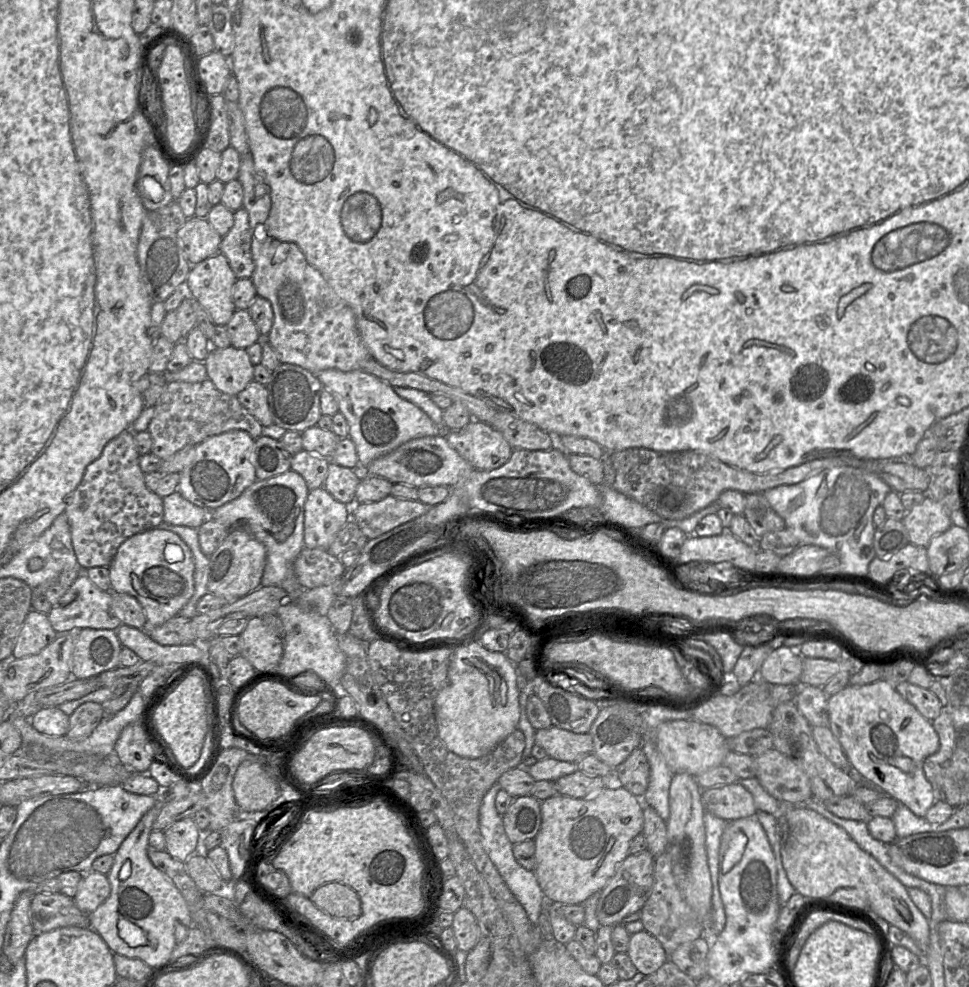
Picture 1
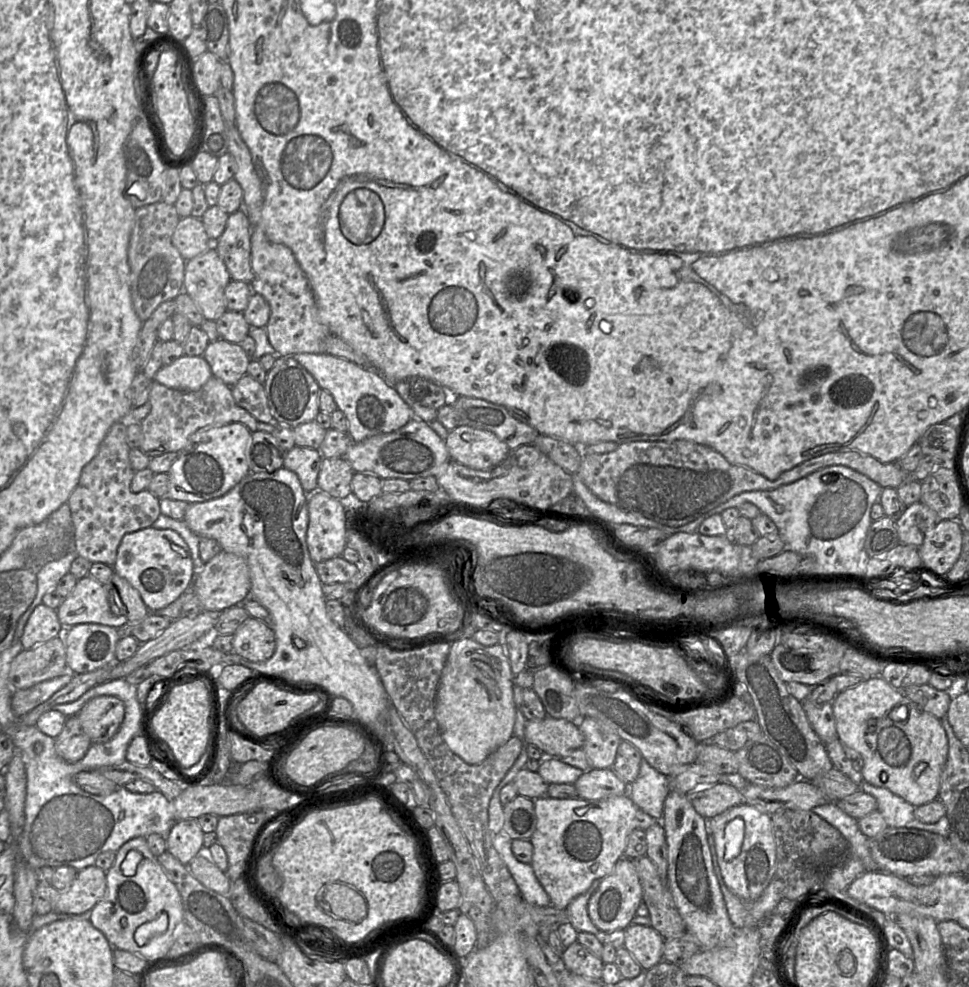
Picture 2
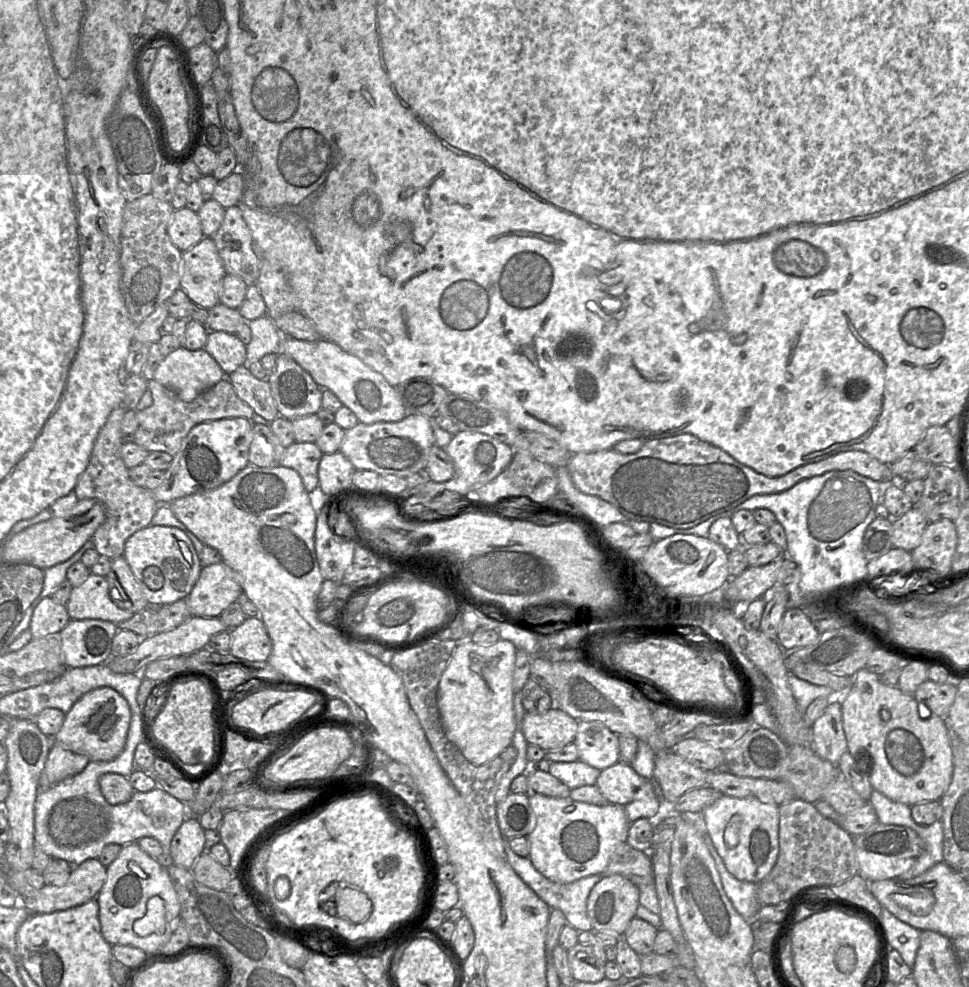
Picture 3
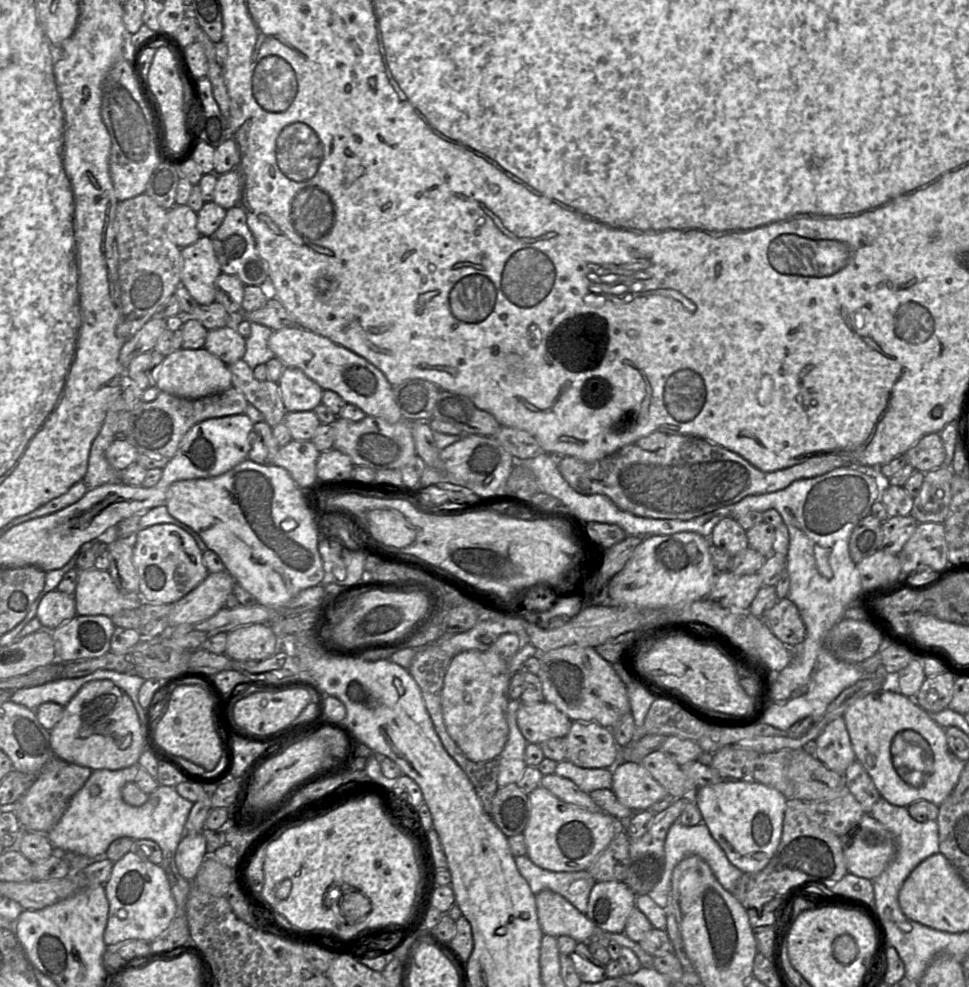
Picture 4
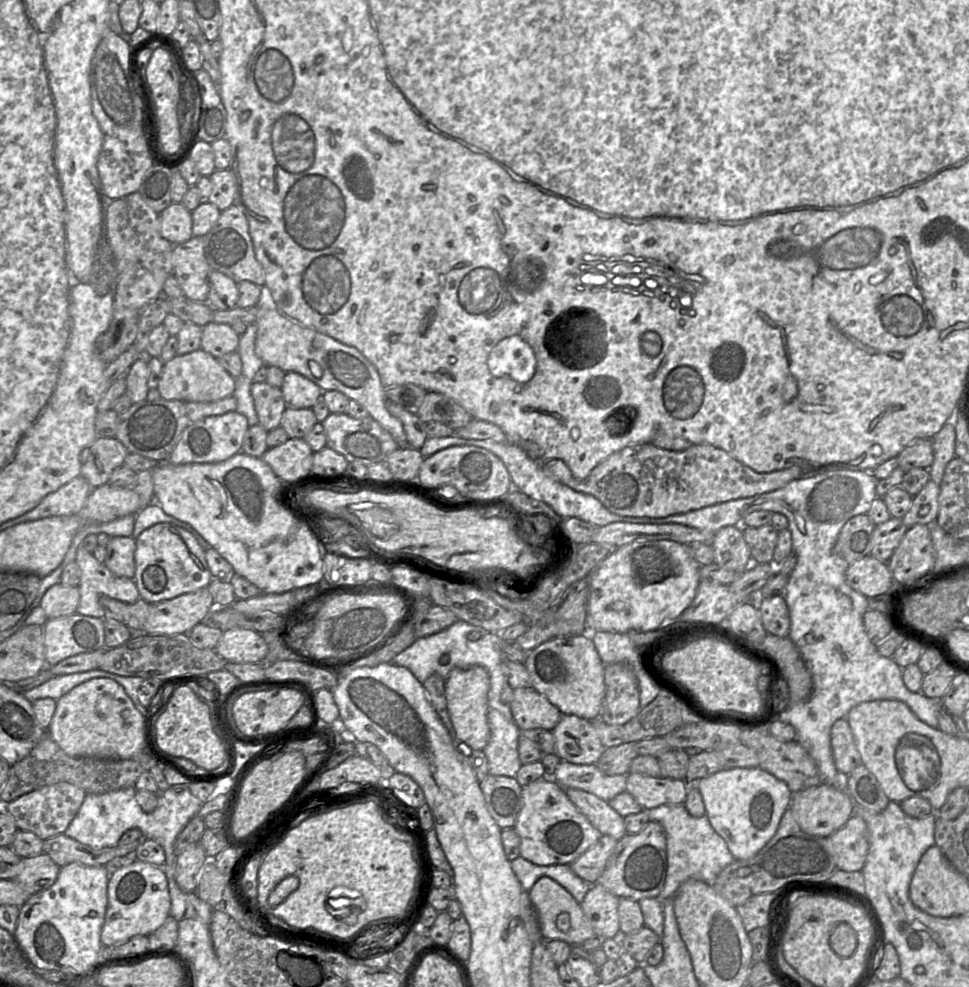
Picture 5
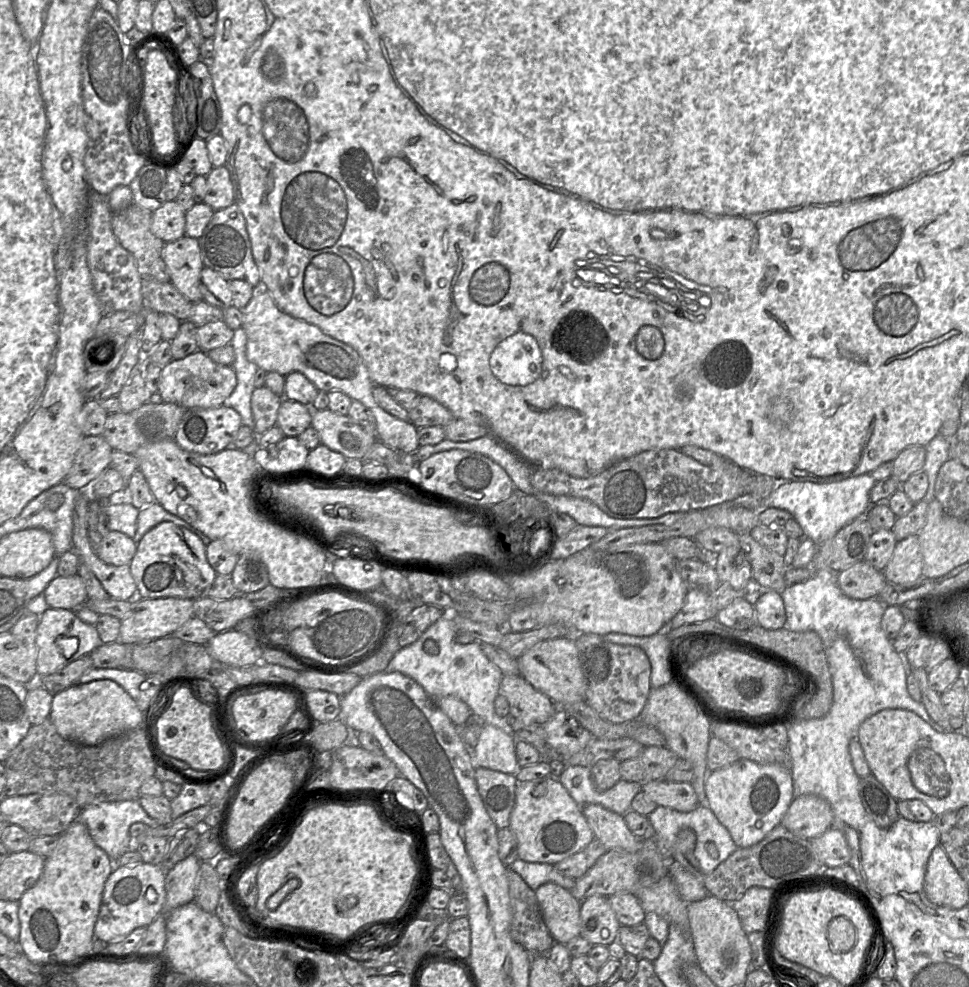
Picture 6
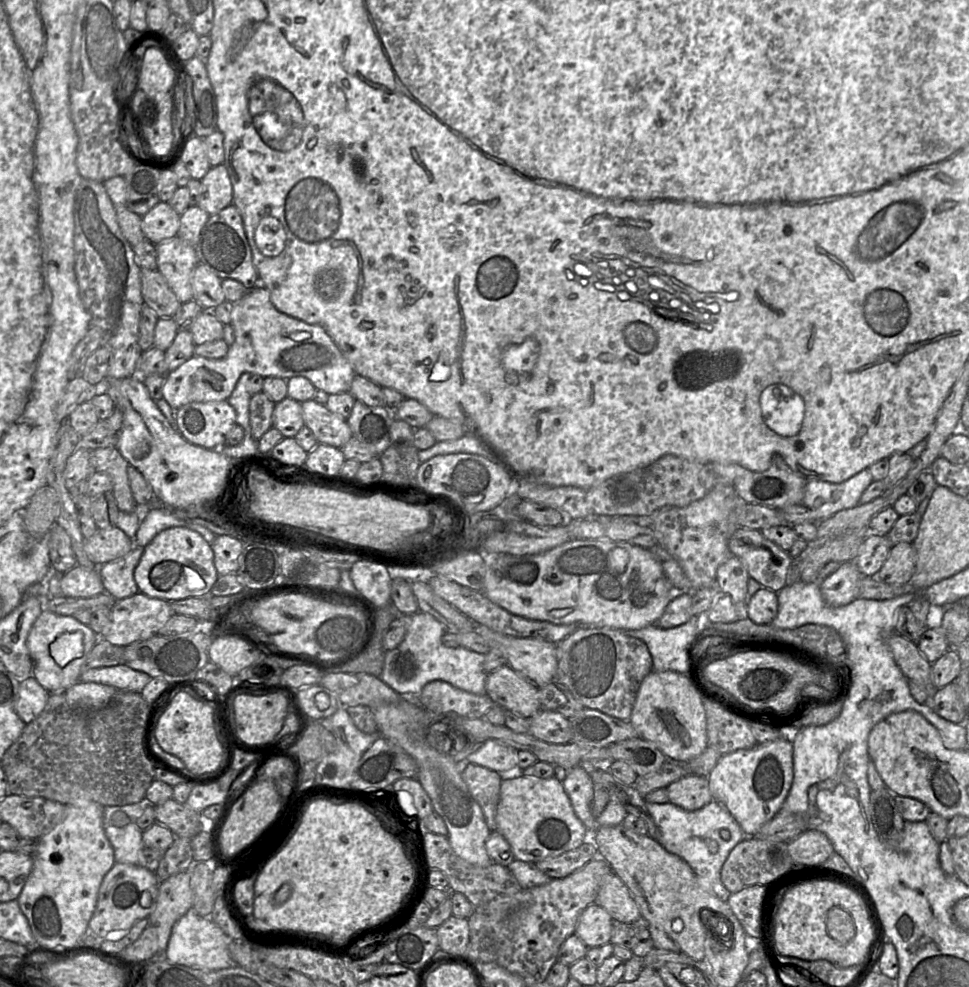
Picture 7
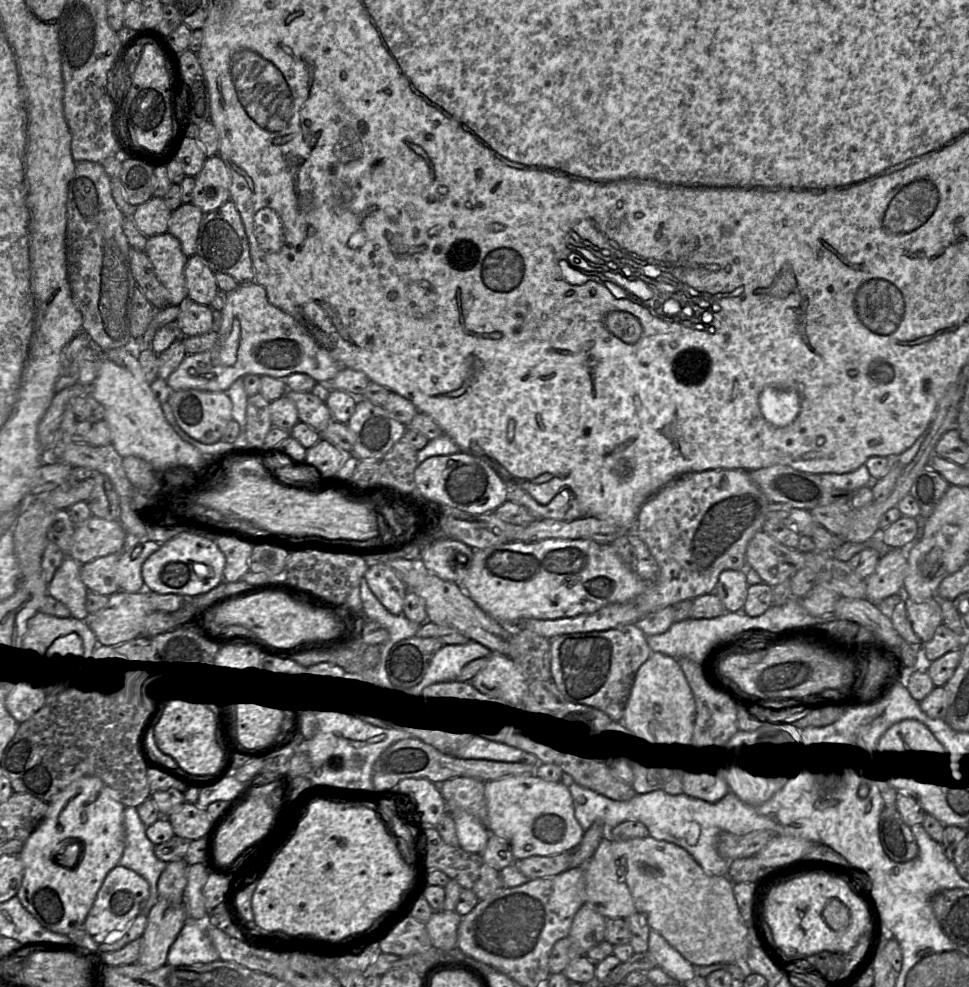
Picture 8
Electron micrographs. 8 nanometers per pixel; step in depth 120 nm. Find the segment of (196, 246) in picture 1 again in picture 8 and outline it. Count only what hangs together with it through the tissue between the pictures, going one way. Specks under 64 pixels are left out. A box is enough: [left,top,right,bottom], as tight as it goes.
[131,197,172,237]

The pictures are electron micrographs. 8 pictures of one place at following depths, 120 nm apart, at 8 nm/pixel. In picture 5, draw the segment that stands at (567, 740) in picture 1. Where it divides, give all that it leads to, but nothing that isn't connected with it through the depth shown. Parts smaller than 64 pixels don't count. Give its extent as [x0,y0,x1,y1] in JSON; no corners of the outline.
[510,687,562,731]

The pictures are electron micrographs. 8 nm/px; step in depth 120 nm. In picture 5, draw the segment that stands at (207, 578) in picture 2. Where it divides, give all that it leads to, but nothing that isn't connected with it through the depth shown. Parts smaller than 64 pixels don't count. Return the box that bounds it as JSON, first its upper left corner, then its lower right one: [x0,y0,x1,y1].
[143,587,214,634]

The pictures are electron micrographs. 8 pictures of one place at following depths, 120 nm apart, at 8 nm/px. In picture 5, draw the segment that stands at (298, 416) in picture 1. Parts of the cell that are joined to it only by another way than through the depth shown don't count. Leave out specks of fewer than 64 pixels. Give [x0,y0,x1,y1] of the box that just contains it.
[281,372,323,409]

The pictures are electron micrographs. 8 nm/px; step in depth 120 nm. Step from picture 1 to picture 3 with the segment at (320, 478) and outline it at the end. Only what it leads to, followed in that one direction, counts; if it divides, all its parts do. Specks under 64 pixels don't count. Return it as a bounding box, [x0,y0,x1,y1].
[280,442,322,493]

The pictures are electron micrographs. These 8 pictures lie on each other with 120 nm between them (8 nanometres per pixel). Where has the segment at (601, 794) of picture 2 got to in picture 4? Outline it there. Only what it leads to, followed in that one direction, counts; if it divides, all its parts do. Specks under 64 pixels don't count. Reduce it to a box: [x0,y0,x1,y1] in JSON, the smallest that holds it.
[612,761,669,811]

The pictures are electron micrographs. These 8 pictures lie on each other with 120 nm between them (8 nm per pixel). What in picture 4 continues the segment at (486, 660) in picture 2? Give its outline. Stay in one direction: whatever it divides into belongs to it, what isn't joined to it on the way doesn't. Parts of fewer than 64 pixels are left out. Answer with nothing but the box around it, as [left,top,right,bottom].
[442,633,520,762]

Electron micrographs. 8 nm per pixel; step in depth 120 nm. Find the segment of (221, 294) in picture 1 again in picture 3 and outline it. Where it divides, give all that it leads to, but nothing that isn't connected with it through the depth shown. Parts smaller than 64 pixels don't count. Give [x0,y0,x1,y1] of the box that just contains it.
[181,237,226,310]

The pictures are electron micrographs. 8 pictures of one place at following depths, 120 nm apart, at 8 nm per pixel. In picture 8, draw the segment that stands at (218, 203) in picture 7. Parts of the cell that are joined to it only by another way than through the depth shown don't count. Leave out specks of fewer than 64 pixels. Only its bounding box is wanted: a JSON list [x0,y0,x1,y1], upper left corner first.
[192,156,231,214]

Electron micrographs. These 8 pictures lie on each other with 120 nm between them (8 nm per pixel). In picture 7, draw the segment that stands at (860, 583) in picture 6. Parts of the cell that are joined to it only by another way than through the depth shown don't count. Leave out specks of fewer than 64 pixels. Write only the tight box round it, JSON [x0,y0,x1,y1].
[821,562,862,607]

